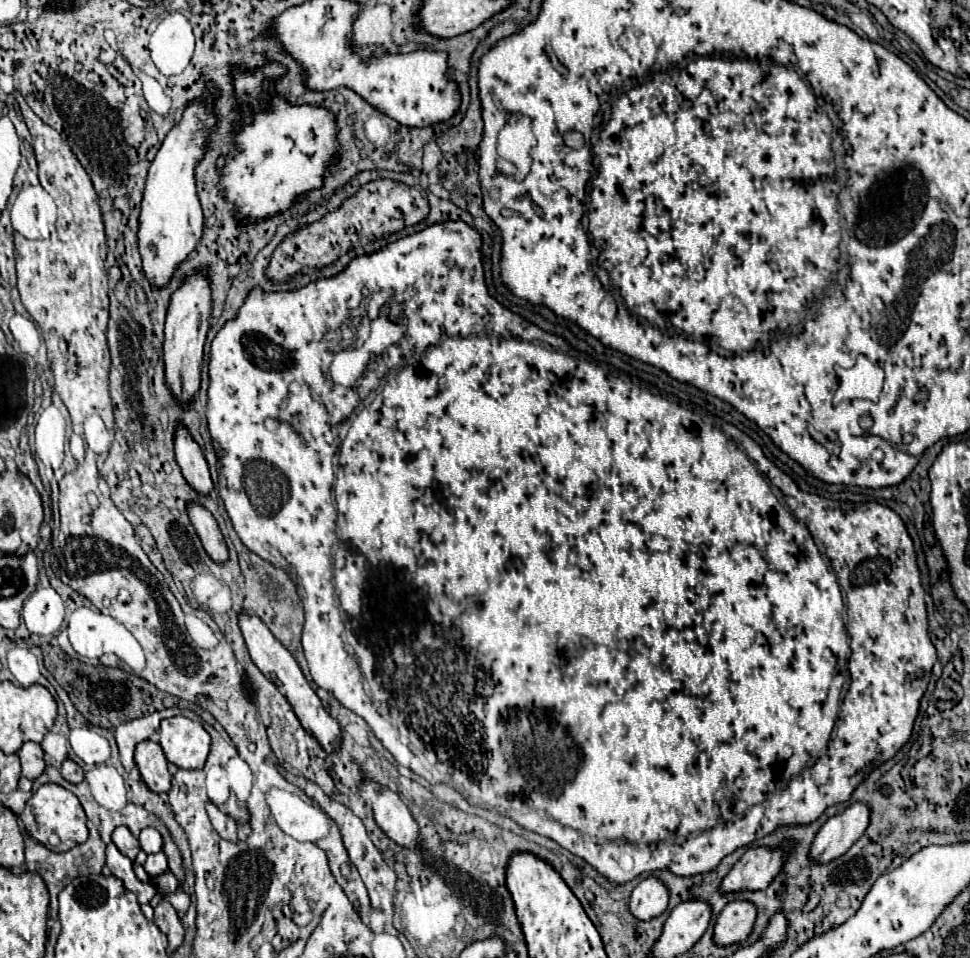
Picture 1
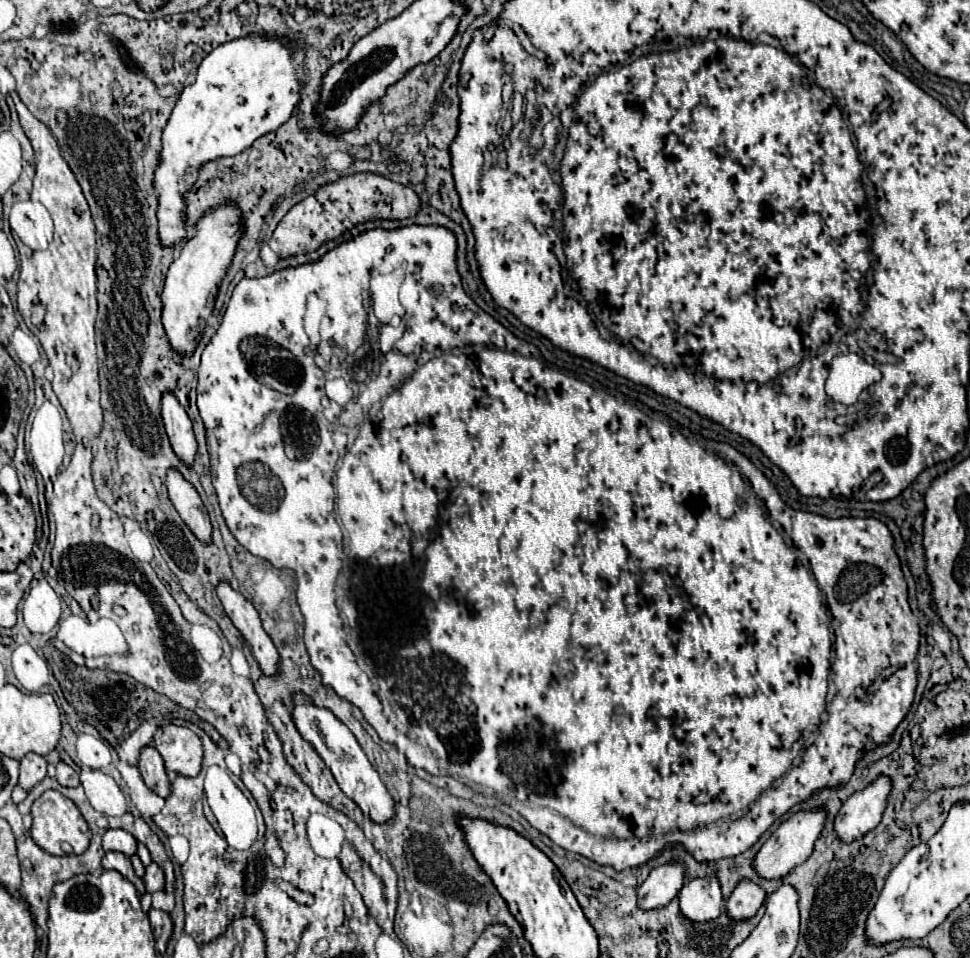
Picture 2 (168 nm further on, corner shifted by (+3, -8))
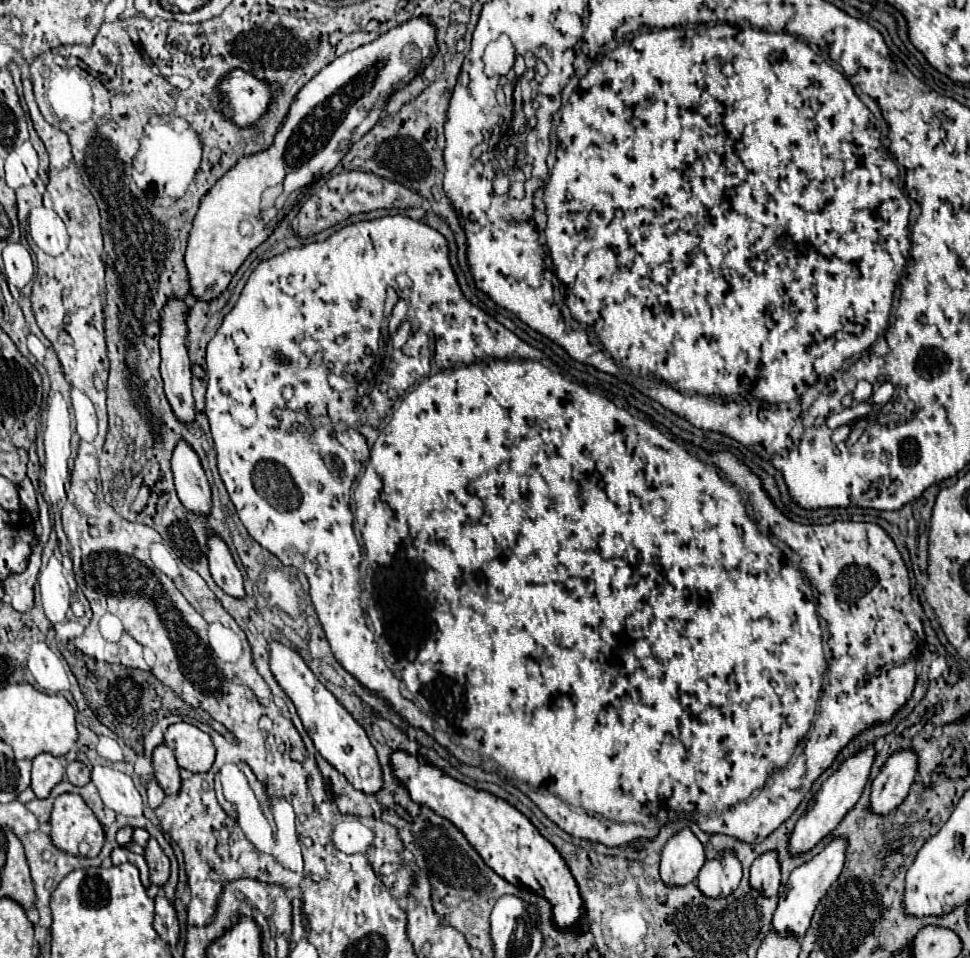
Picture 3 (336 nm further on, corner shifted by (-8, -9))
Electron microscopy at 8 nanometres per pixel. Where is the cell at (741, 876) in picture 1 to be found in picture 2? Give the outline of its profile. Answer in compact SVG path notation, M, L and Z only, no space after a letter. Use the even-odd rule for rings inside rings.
M815 807L815 809L793 813L763 843L761 851L755 857L755 869L757 869L757 873L761 877L765 877L765 879L779 879L779 877L785 877L793 867L801 865L811 855L813 843L817 841L819 833L825 827L825 819L827 819L827 809L825 807Z

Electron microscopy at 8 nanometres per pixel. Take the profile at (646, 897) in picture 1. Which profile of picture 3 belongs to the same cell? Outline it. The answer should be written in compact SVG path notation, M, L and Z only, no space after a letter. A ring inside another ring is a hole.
M684 828L672 836L662 850L660 878L672 888L686 886L696 880L704 862L706 858L700 840L688 828Z

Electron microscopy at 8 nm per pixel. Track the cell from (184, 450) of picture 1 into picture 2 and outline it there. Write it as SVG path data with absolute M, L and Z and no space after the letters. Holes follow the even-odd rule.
M165 391L161 397L161 415L173 451L183 459L185 465L193 465L197 443L191 429L191 419L171 391Z

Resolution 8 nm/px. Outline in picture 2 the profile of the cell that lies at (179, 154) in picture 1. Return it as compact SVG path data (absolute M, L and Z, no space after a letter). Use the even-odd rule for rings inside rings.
M247 35L213 49L199 65L197 79L177 99L173 115L163 131L161 163L155 171L159 191L159 235L163 245L177 245L185 239L183 193L197 179L199 167L217 157L237 155L259 137L283 125L299 103L303 79L295 67L295 55L285 47L283 37Z

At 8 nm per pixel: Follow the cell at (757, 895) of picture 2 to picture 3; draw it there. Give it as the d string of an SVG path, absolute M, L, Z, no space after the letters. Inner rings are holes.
M766 852L754 860L750 868L750 888L758 890L762 896L772 898L780 888L780 868L774 852Z

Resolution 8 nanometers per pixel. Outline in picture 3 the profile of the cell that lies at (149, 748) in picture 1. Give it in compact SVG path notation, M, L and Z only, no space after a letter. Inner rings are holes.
M164 744L158 746L154 750L152 764L154 764L156 782L162 786L162 790L166 792L166 796L176 796L178 790L180 790L180 768L176 764L174 750L170 750Z

